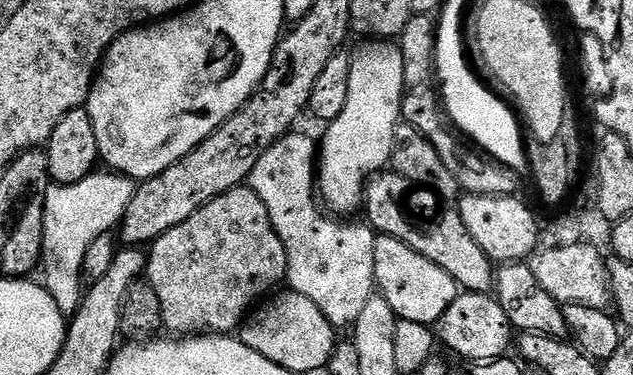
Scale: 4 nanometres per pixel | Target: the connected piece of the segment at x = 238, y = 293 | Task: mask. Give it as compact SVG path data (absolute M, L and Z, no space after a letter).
M248 185L208 201L208 205L196 209L188 221L180 221L176 229L168 229L168 233L164 233L148 247L145 278L160 299L163 328L178 337L207 333L229 335L237 332L258 303L257 299L261 295L269 296L274 291L273 287L278 282L281 284L285 277L284 241L280 241L272 225L272 217L268 217L268 209L264 209L264 201L260 201L260 197L256 197Z

